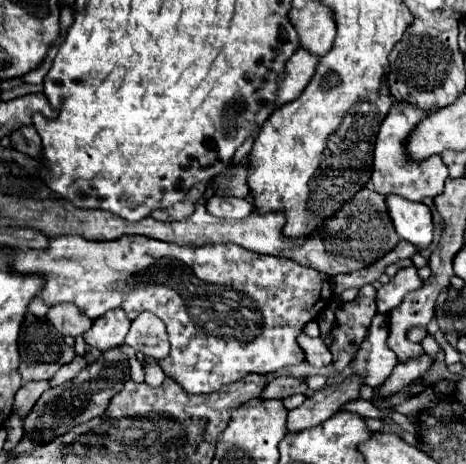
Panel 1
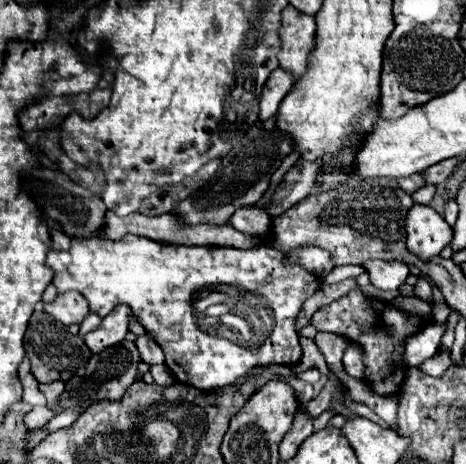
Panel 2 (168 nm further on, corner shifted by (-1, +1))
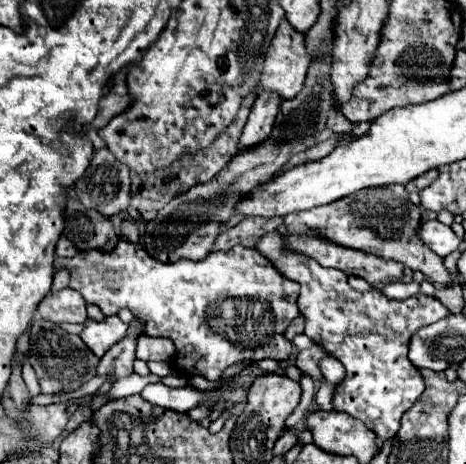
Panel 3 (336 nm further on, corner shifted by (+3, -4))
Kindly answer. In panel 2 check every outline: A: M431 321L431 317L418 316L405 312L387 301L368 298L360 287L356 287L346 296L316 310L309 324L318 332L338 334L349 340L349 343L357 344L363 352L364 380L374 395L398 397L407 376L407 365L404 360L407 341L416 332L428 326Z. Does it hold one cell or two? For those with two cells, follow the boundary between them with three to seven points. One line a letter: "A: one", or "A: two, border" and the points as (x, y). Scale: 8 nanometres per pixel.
A: one

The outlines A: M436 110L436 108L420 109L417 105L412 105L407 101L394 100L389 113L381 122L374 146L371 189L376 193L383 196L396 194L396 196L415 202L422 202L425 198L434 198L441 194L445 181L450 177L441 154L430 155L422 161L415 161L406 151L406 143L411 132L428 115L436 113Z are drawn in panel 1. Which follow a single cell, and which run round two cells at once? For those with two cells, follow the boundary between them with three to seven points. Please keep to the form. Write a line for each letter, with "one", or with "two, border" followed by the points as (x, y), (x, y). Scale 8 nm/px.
A: one

